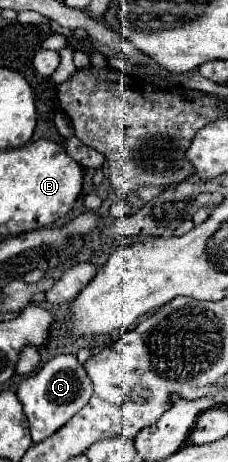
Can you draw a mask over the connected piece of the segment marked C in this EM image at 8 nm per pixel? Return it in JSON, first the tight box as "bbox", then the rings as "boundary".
{"bbox":[17,354,93,442],"boundary":[[[63,354],[49,360],[37,374],[25,378],[19,384],[17,396],[23,404],[23,412],[27,416],[33,442],[43,442],[51,434],[55,434],[61,426],[65,426],[71,416],[75,416],[91,398],[93,384],[85,372],[85,368],[77,362],[75,356]]]}

